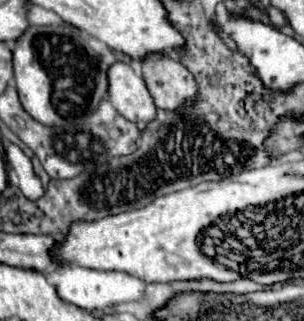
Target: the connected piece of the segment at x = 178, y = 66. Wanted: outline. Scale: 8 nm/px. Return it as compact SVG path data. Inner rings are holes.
M149 56L141 62L145 84L157 104L163 110L177 110L193 106L199 98L199 88L193 74L175 58Z

